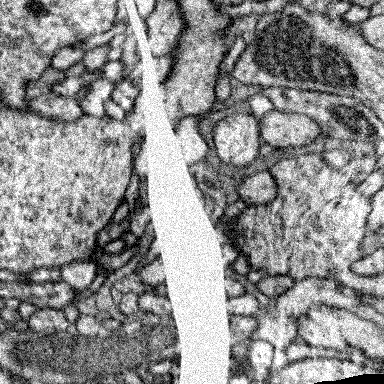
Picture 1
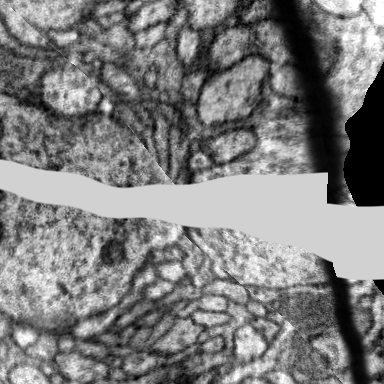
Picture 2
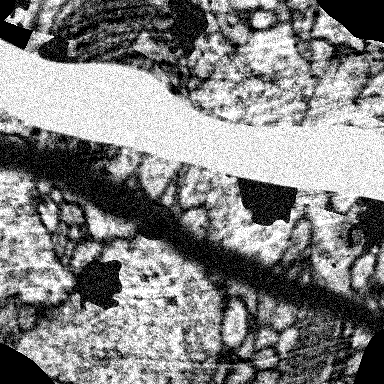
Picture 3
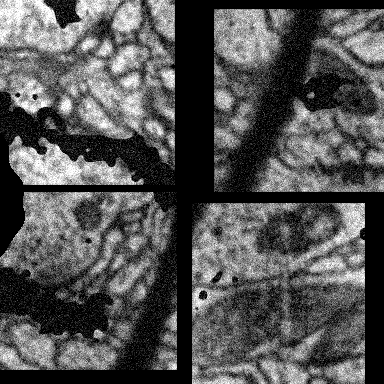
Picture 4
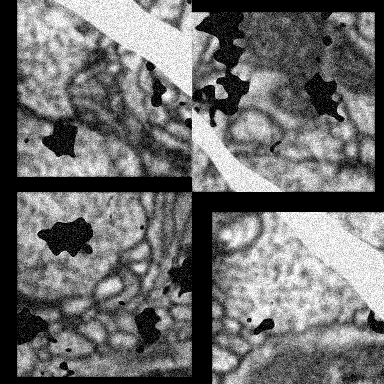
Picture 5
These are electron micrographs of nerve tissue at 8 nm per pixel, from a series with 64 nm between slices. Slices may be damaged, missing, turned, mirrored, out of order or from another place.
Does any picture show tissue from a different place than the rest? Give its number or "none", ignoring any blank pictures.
none

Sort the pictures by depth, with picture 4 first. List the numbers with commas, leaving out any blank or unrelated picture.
4, 2, 5, 3, 1

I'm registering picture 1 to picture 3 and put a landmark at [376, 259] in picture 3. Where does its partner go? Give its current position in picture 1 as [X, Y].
[273, 366]

